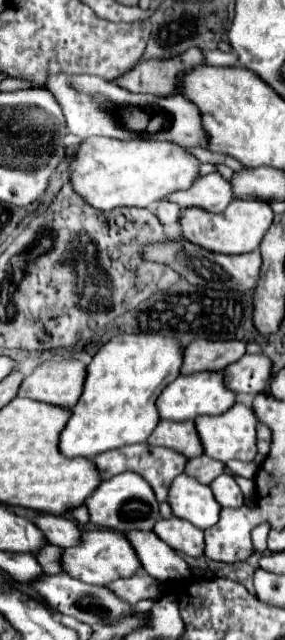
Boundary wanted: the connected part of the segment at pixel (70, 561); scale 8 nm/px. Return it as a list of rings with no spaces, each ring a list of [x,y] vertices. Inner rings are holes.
[[[106,529],[84,531],[82,541],[76,547],[62,549],[60,563],[62,563],[64,573],[68,573],[70,577],[74,577],[78,581],[92,583],[92,585],[108,585],[116,579],[132,577],[134,569],[140,569],[140,561],[136,557],[132,545],[128,543],[128,539],[118,531],[106,531]]]

